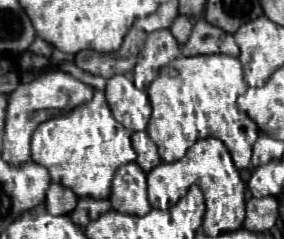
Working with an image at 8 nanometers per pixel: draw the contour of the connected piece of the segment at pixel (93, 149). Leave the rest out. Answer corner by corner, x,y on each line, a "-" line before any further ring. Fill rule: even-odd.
94,90
92,100
76,106
74,110
42,122
32,134
32,160
46,166
52,182
68,186
76,196
84,198
110,198
110,184
116,168
136,160
130,142
132,132
114,120
104,92

